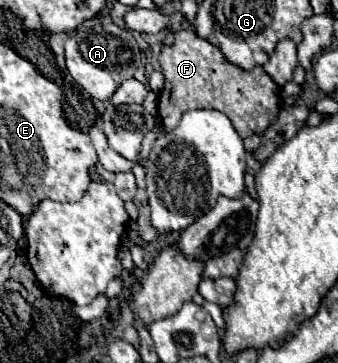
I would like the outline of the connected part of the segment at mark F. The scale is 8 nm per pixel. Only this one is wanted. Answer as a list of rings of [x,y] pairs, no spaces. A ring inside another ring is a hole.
[[[195,31],[175,33],[173,45],[163,45],[159,65],[165,75],[165,87],[159,93],[159,119],[165,131],[175,129],[179,115],[189,109],[217,109],[231,119],[241,137],[249,137],[253,133],[265,133],[281,111],[281,91],[261,65],[245,71],[229,63],[219,47],[211,45]]]

